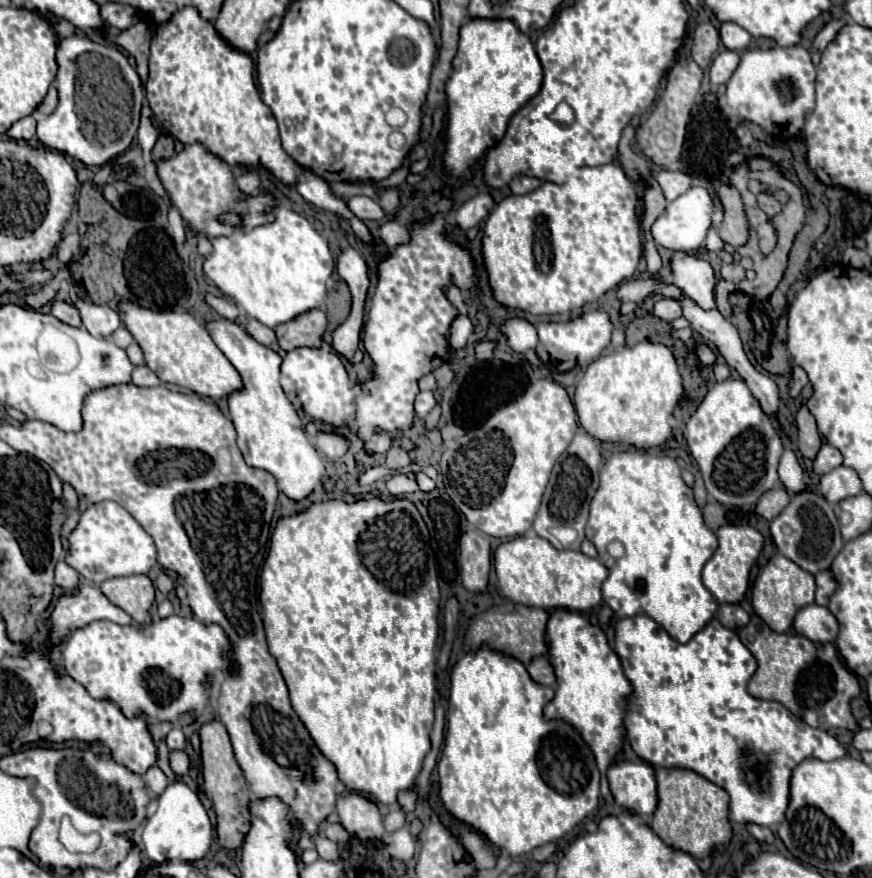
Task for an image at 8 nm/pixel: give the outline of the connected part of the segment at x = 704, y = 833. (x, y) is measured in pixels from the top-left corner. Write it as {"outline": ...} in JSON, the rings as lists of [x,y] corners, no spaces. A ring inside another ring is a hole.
{"outline":[[[655,768],[659,806],[651,820],[653,832],[669,846],[689,852],[693,858],[705,858],[713,846],[723,848],[731,840],[727,820],[729,794],[701,774],[685,768]]]}

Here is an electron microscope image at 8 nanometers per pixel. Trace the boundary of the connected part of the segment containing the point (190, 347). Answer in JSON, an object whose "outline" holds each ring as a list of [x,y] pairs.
{"outline":[[[121,302],[121,312],[127,330],[139,342],[145,364],[159,376],[159,380],[187,388],[213,400],[229,398],[243,390],[243,380],[225,354],[215,346],[213,338],[191,314],[183,312],[151,312],[133,302]]]}

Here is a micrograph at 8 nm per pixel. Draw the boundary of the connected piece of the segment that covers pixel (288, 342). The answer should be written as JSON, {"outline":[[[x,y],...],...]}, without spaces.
{"outline":[[[309,310],[295,318],[293,322],[285,322],[275,328],[277,342],[283,350],[293,350],[301,346],[321,346],[321,336],[327,328],[327,318],[323,310]]]}

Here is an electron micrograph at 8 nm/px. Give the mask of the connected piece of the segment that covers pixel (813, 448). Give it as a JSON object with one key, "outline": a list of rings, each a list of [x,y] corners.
{"outline":[[[803,406],[799,412],[797,412],[797,428],[799,428],[799,442],[797,442],[797,448],[799,452],[813,460],[817,456],[817,450],[821,448],[821,434],[817,430],[817,424],[815,424],[815,418],[811,416],[811,412]]]}

